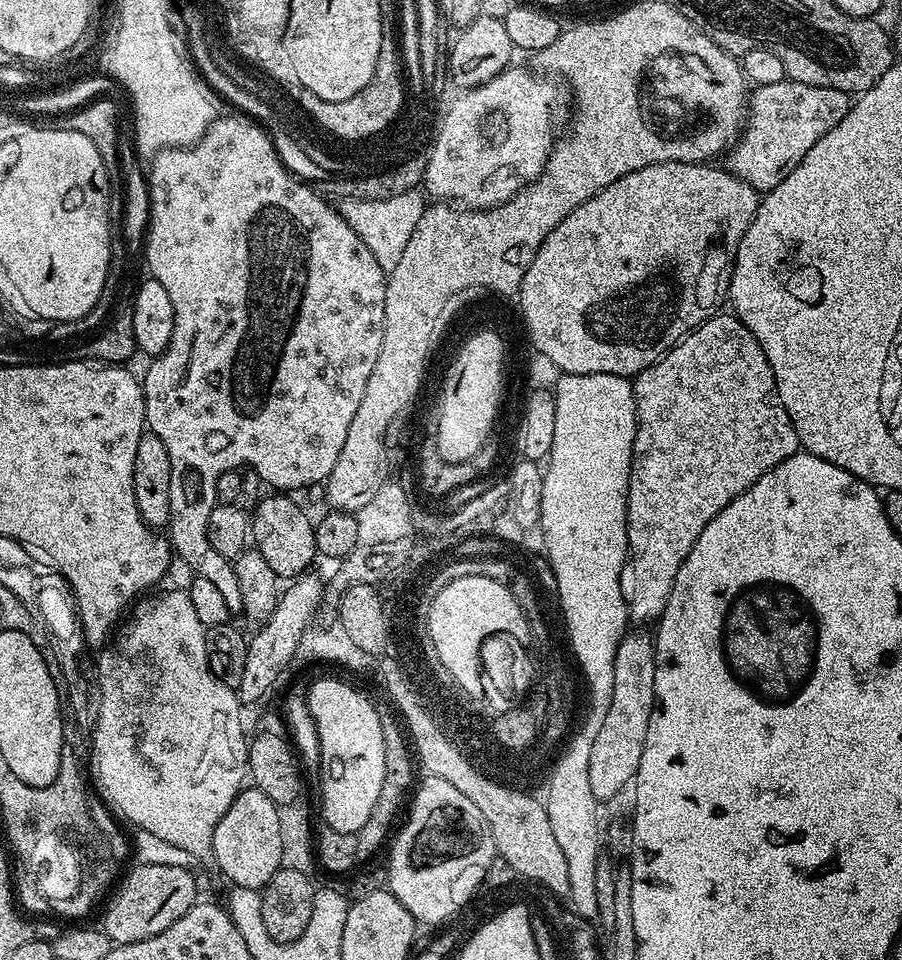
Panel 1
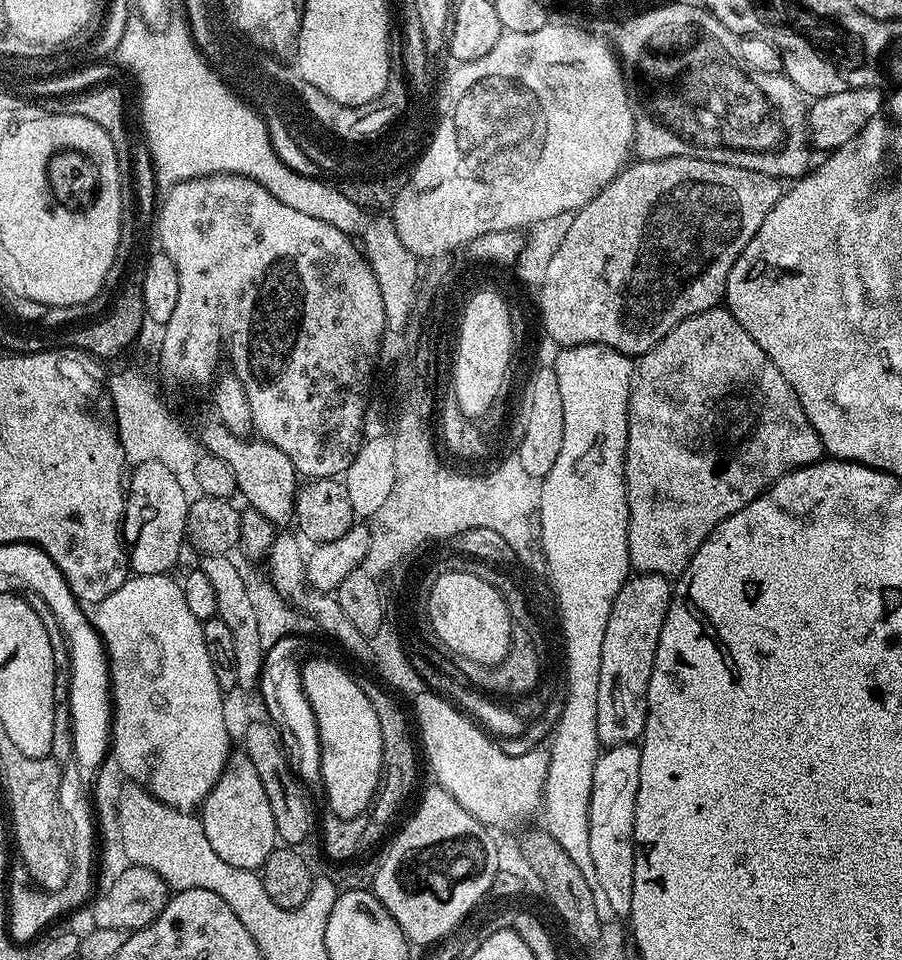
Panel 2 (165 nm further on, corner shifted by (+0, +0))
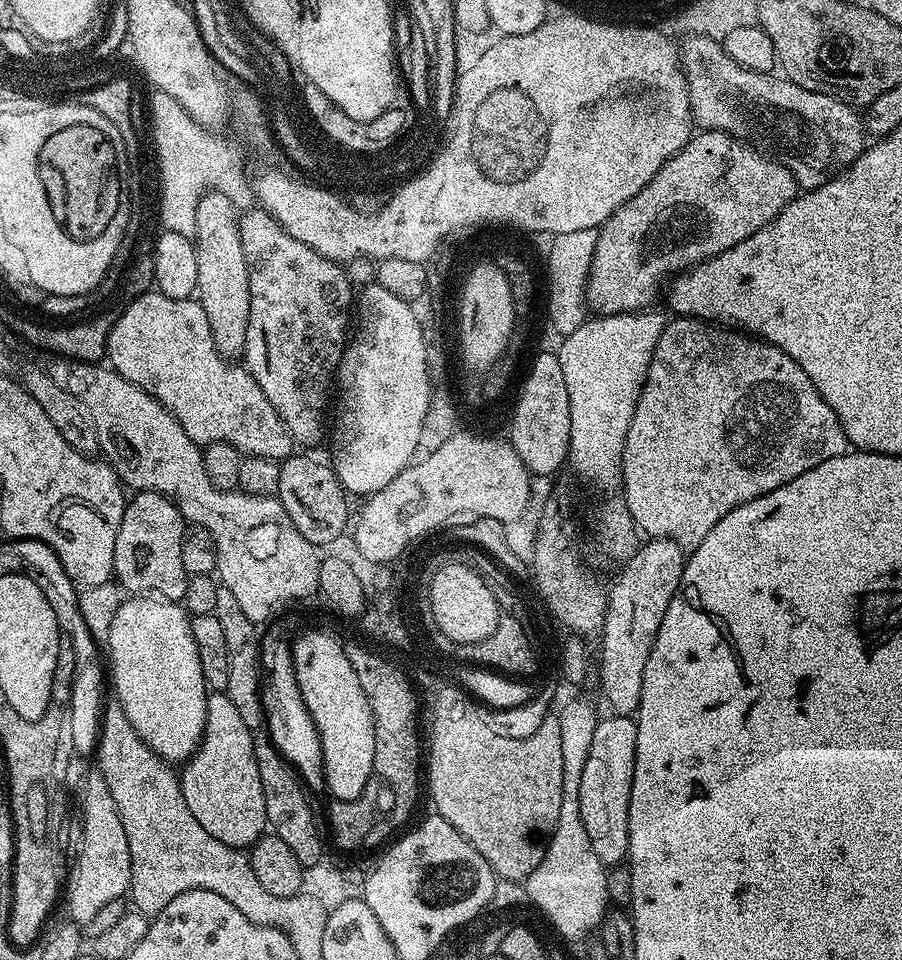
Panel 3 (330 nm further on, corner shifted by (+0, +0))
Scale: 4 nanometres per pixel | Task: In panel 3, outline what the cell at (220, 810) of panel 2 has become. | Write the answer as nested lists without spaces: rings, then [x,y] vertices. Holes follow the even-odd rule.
[[[212,692],[200,746],[183,765],[184,772],[182,768],[179,773],[182,798],[186,798],[190,814],[202,822],[202,830],[214,834],[218,842],[241,850],[255,844],[268,828],[262,778],[258,778],[258,762],[254,762],[253,735],[227,694]]]

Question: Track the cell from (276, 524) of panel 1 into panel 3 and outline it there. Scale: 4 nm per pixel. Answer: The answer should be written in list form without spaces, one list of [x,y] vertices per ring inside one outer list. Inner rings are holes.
[[[149,290],[127,302],[129,304],[125,306],[124,313],[112,321],[106,353],[107,363],[118,374],[122,374],[126,382],[134,382],[134,386],[153,396],[196,444],[203,446],[227,442],[242,454],[277,462],[283,462],[293,455],[294,441],[292,435],[284,429],[284,419],[278,410],[274,410],[274,406],[270,406],[266,394],[262,394],[262,386],[258,386],[247,367],[243,363],[231,364],[234,362],[229,357],[221,355],[198,299],[179,300],[158,290]]]

